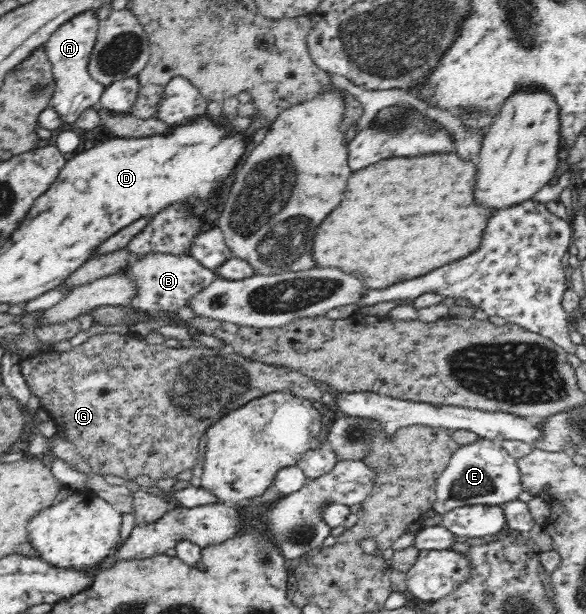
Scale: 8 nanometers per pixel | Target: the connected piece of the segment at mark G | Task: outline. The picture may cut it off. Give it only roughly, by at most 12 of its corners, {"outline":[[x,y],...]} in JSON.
{"outline":[[103,334],[22,358],[92,472],[174,478],[305,374]]}

